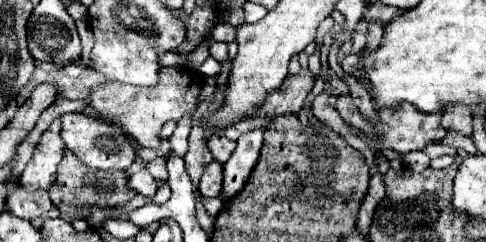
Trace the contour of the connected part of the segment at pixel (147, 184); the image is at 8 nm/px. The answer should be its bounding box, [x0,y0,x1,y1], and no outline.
[127,167,157,197]

